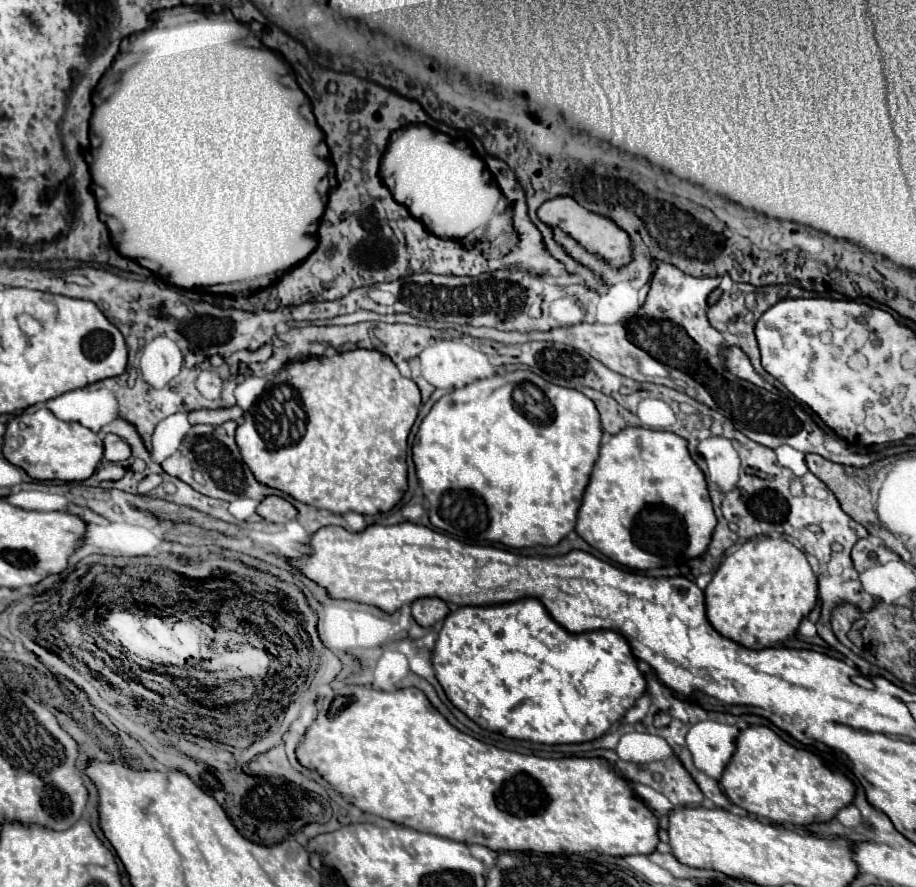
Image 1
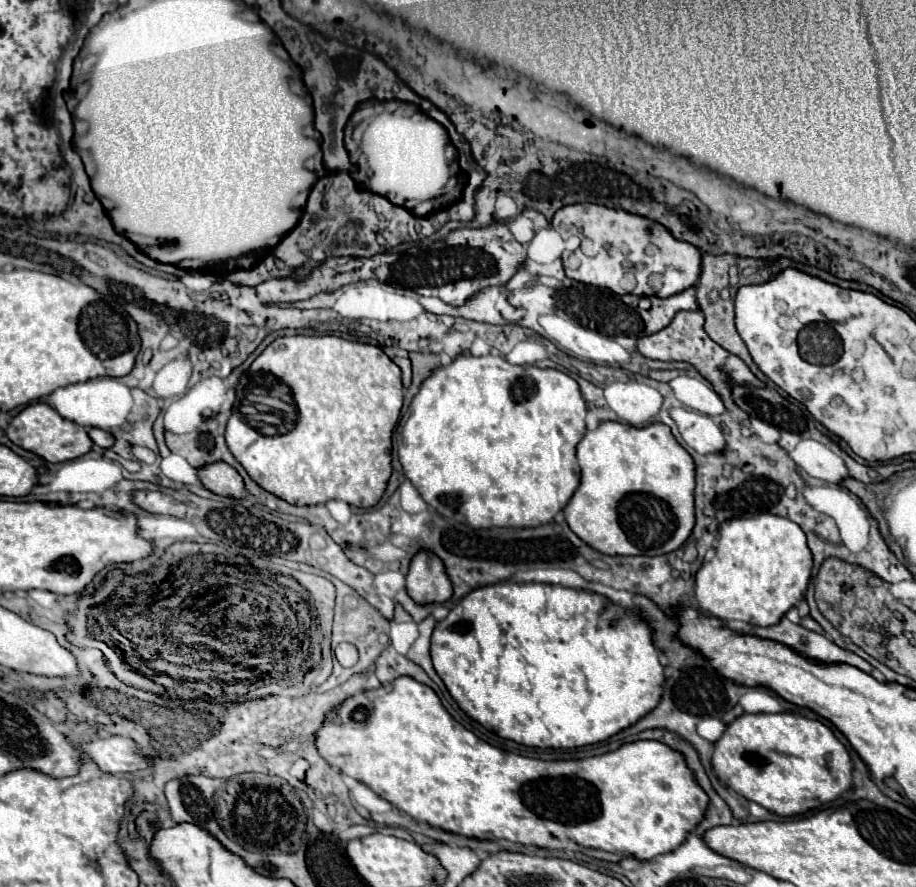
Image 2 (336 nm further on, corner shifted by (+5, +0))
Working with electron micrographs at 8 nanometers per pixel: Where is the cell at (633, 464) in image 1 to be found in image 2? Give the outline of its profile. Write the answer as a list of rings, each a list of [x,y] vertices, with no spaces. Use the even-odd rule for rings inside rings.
[[[601,422],[577,444],[581,484],[565,506],[569,528],[591,548],[607,556],[661,556],[681,548],[695,528],[695,464],[665,424],[635,428],[621,422]]]

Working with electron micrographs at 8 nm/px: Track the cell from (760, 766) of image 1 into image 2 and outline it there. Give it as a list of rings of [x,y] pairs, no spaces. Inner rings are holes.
[[[743,714],[733,720],[723,736],[715,742],[715,752],[711,758],[715,774],[743,798],[757,802],[759,806],[779,814],[797,816],[807,810],[815,810],[825,802],[835,800],[851,786],[851,758],[845,746],[835,738],[835,734],[819,720],[809,720],[797,714]]]

